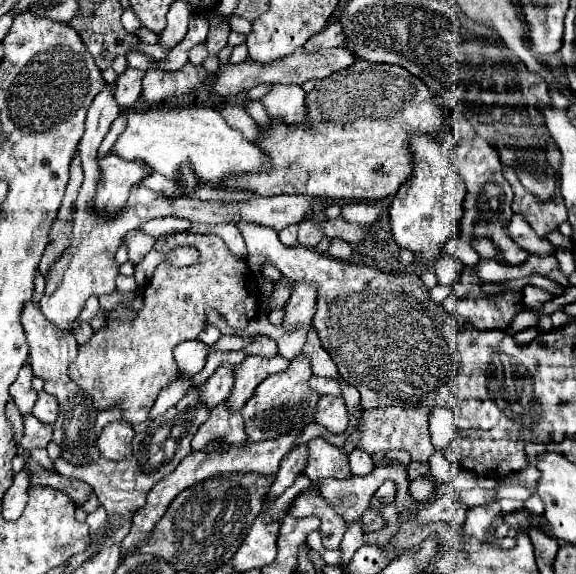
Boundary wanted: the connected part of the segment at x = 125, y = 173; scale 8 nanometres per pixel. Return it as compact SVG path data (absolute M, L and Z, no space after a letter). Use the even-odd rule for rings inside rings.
M115 153L97 157L97 165L101 169L101 177L93 199L93 213L99 217L115 215L125 205L131 187L151 171L143 161L127 161Z

